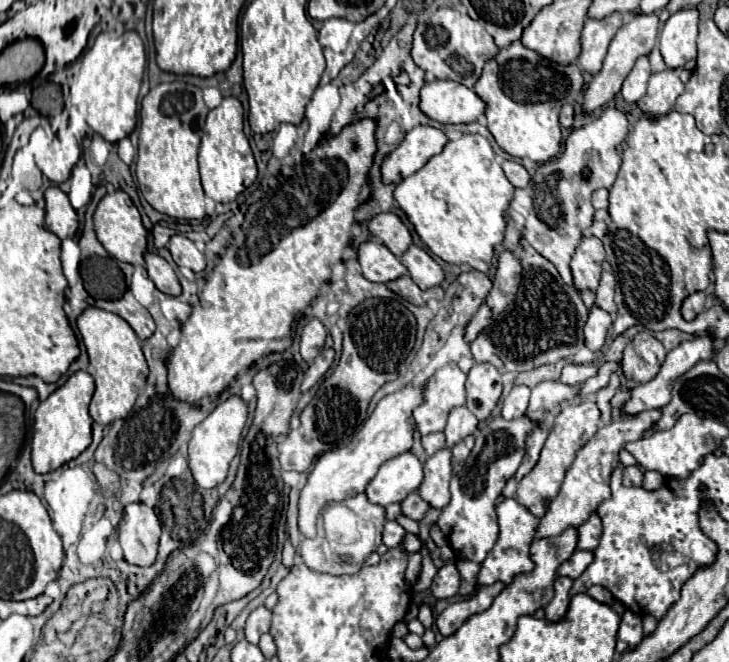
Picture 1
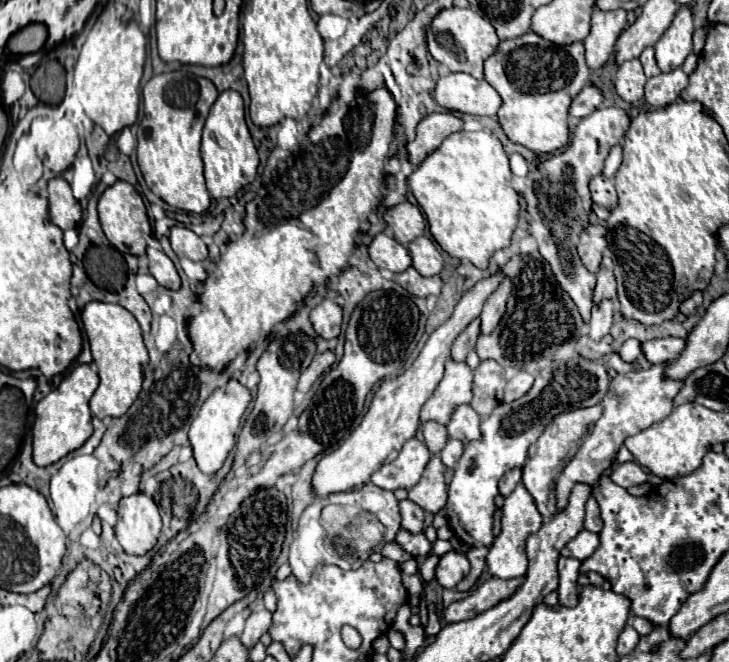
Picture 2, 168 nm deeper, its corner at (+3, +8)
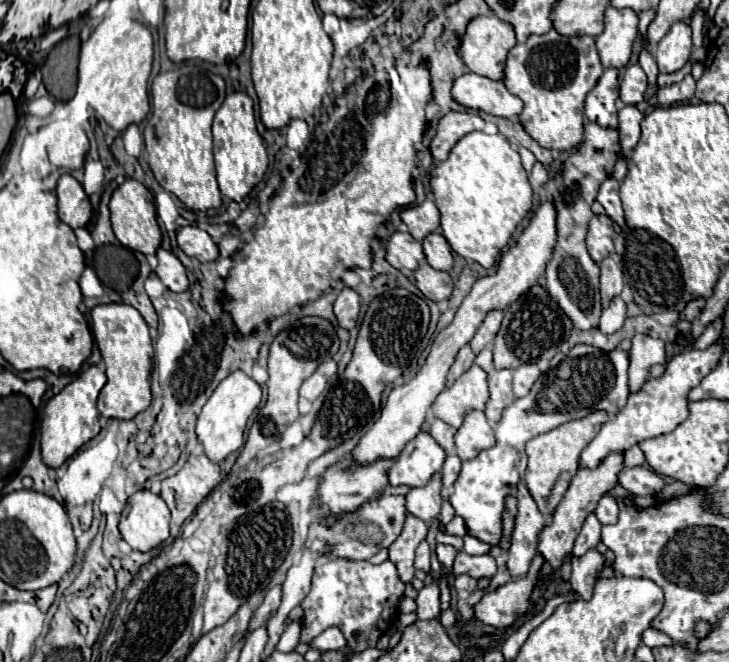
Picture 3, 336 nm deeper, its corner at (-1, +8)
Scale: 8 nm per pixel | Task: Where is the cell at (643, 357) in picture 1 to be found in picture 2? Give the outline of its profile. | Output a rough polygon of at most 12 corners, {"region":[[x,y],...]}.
{"region":[[682,338],[642,342],[642,354],[650,364],[674,360]]}

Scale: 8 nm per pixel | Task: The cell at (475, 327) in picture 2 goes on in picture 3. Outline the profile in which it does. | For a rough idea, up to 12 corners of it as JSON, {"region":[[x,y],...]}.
{"region":[[466,344],[450,366],[446,386],[452,386],[474,364],[474,352]]}

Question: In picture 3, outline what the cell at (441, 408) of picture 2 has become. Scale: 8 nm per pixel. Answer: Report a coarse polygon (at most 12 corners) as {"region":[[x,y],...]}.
{"region":[[464,372],[436,398],[436,418],[460,428],[488,402],[488,374]]}

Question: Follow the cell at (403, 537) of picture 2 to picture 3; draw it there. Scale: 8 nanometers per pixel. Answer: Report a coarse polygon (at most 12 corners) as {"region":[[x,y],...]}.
{"region":[[438,544],[436,554],[438,560],[450,568],[456,554],[454,546]]}

